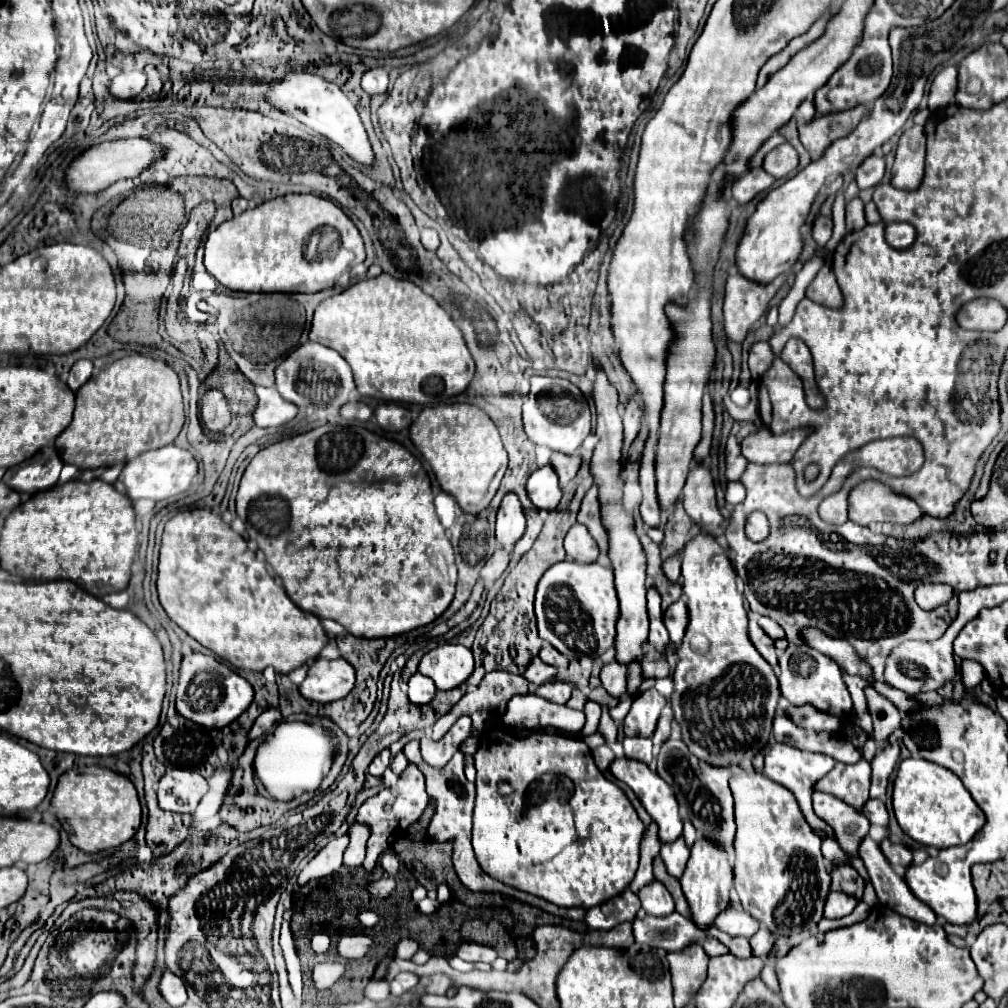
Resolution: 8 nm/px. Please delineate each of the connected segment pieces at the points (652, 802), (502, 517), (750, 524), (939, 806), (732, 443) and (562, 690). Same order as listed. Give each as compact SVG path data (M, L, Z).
M620 757L616 759L612 765L610 765L610 771L612 775L618 779L618 781L624 781L638 797L640 797L640 803L644 805L644 809L648 811L648 815L652 817L652 821L658 825L658 839L660 843L672 843L676 841L678 837L682 837L682 817L680 817L680 811L678 811L678 803L676 803L676 797L674 793L670 791L668 783L660 779L660 775L652 773L648 769L648 765L640 763L640 761L634 761L634 759L626 759L626 757Z
M516 493L504 495L496 517L496 539L502 545L510 547L522 537L524 527L526 527L526 519L518 495Z
M754 511L746 517L746 525L744 525L746 537L752 541L762 541L768 535L768 519L766 515Z
M910 757L900 763L894 779L892 807L902 831L908 837L936 849L948 849L968 843L984 823L982 809L976 807L962 781L952 771L926 759Z
M734 435L728 437L724 455L726 455L726 479L736 481L748 463L746 463L746 459L742 459L742 453L740 453L740 447L738 447L738 441Z
M550 681L536 689L536 695L540 695L542 699L550 703L558 703L558 705L566 705L570 699L570 693L572 693L572 687L564 681Z

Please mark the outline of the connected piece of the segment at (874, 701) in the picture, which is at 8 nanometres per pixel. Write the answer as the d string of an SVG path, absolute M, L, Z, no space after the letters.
M874 687L866 689L866 701L868 701L868 711L872 715L872 721L874 721L872 737L876 739L878 745L886 745L886 739L892 733L892 729L900 725L900 711Z

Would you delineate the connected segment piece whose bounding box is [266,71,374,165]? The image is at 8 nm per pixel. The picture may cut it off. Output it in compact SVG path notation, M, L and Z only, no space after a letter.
M288 71L288 73L284 73L282 79L286 79L290 83L272 81L268 87L268 93L266 93L266 99L270 101L270 105L274 109L278 109L290 117L296 117L300 123L304 123L312 131L328 137L330 141L340 145L356 163L360 163L360 165L372 163L374 153L368 143L364 125L358 117L358 111L336 83L330 83L324 77L308 73L308 71Z

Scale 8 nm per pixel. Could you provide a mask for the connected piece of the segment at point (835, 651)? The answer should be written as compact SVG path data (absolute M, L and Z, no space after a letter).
M806 631L806 643L834 659L846 669L846 673L870 677L870 667L866 667L866 663L862 663L862 659L854 655L854 649L850 647L850 643L846 643L846 639L834 639L830 635L822 635L822 631Z

